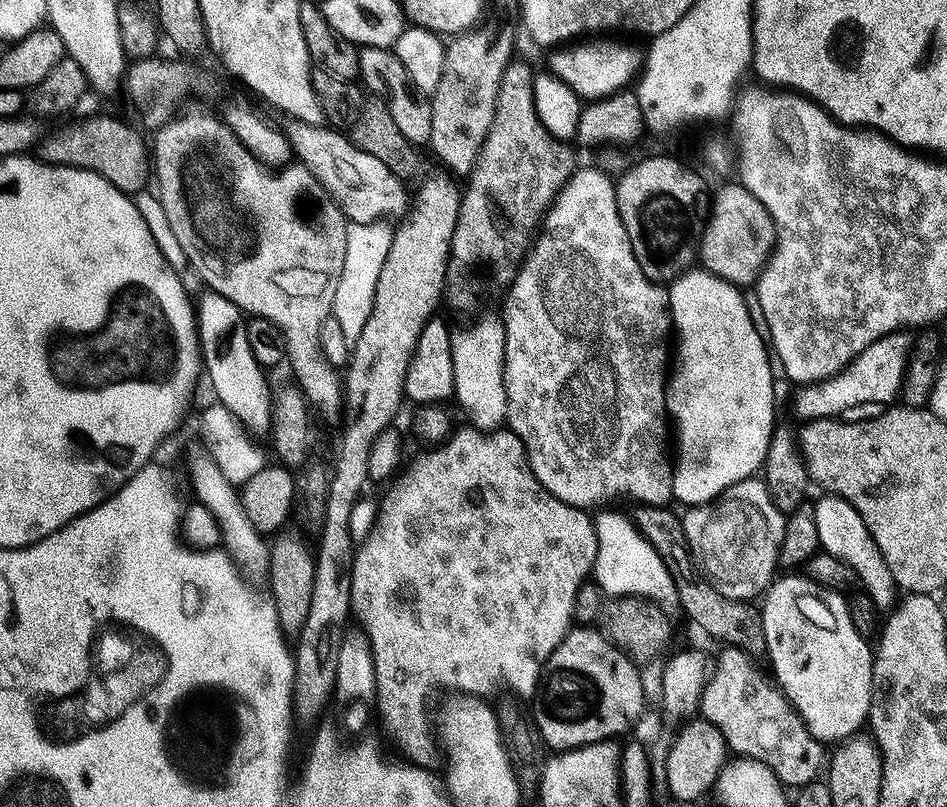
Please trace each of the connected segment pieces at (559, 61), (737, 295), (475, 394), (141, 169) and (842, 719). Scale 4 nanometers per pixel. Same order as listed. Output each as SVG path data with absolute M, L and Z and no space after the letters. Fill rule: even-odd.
M588 38L560 46L549 58L547 71L570 86L585 101L600 100L627 89L637 79L642 67L642 52L628 44L619 44L616 38ZM585 43L585 44L584 44ZM569 47L569 48L568 48ZM629 83L629 84L628 84Z
M703 270L685 272L671 281L667 289L675 340L674 367L668 377L666 395L668 415L674 421L674 440L680 443L680 457L675 457L672 470L672 500L683 506L711 504L730 486L757 475L770 446L772 429L778 423L769 345L758 324L756 329L740 292L743 291L737 285Z
M488 312L477 324L452 332L454 362L454 400L469 416L471 427L487 434L505 423L506 386L504 385L504 322L499 315Z
M88 116L54 129L41 139L38 156L45 164L90 170L129 194L137 194L150 184L149 145L126 121L112 116Z
M804 574L782 576L773 579L768 585L768 590L762 597L764 606L759 609L768 648L766 656L768 660L772 659L771 675L780 691L787 696L788 701L804 720L804 725L812 737L825 746L832 746L857 735L863 729L860 728L863 724L865 727L873 711L874 648L855 630L851 622L849 601L841 593L815 584Z

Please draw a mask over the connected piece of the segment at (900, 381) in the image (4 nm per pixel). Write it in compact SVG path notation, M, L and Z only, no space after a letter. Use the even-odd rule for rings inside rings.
M901 330L891 332L882 338L875 340L862 354L855 356L851 362L842 369L837 376L831 376L828 380L820 380L816 384L806 384L795 389L796 397L792 400L792 408L801 416L801 421L822 420L825 418L836 418L847 408L856 408L859 404L880 404L876 406L888 406L893 403L896 395L901 395L902 389L906 384L906 373L908 371L908 361L912 354L914 345L913 337L908 337L907 331Z

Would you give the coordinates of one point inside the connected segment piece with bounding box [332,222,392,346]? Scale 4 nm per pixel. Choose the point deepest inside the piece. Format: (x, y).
(367, 245)

